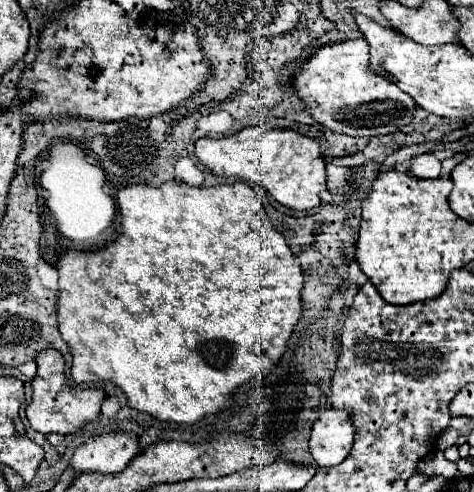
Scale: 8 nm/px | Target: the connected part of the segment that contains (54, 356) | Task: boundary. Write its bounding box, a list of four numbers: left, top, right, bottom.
[25,349,105,435]

